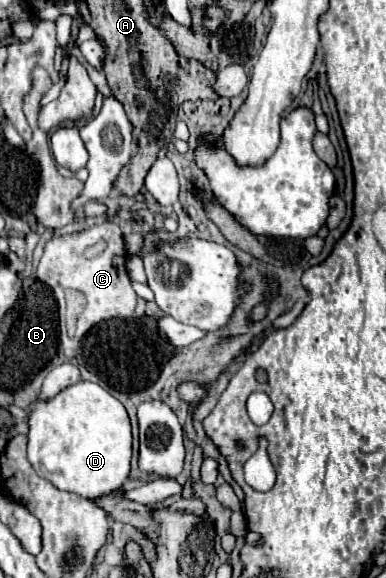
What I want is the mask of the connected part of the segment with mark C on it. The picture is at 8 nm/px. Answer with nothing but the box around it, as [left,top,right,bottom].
[38,221,138,341]

